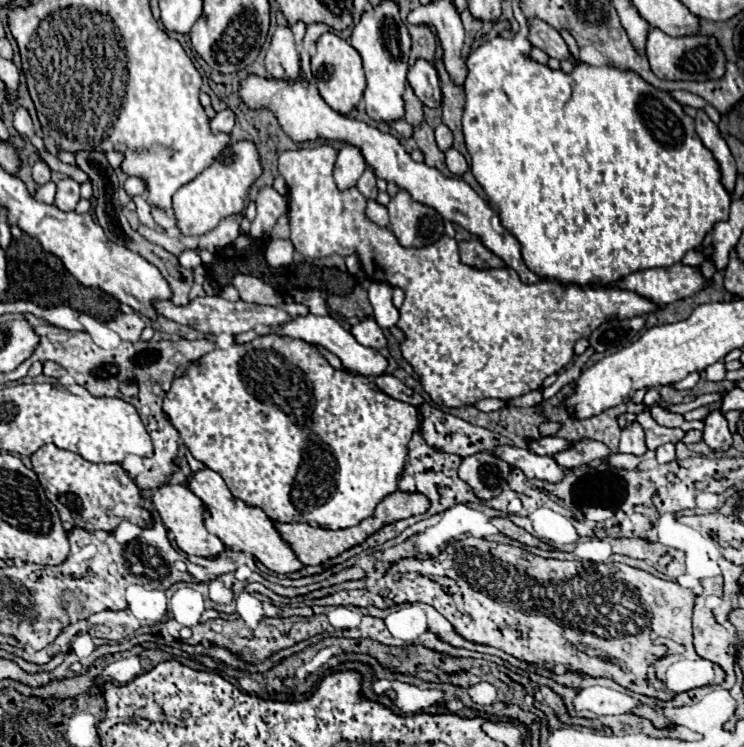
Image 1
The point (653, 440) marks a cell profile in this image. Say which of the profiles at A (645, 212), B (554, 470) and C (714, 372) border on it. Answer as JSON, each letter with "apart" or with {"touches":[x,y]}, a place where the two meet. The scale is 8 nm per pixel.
{"A":"apart","B":"apart","C":"apart"}

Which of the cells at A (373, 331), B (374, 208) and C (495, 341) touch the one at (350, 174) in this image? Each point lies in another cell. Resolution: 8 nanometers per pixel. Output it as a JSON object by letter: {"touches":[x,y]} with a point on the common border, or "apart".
{"A":"apart","B":"apart","C":{"touches":[334,179]}}

